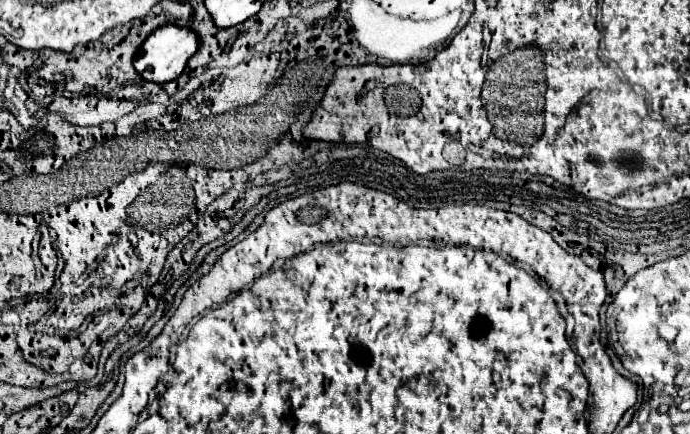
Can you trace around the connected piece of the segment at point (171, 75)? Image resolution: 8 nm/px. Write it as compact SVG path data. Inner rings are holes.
M163 25L159 29L155 29L145 43L141 45L141 51L135 57L135 69L141 73L141 77L145 81L153 81L153 83L169 83L173 79L177 79L183 69L187 67L187 61L199 51L201 43L197 33L193 33L187 27L177 27L177 25Z

